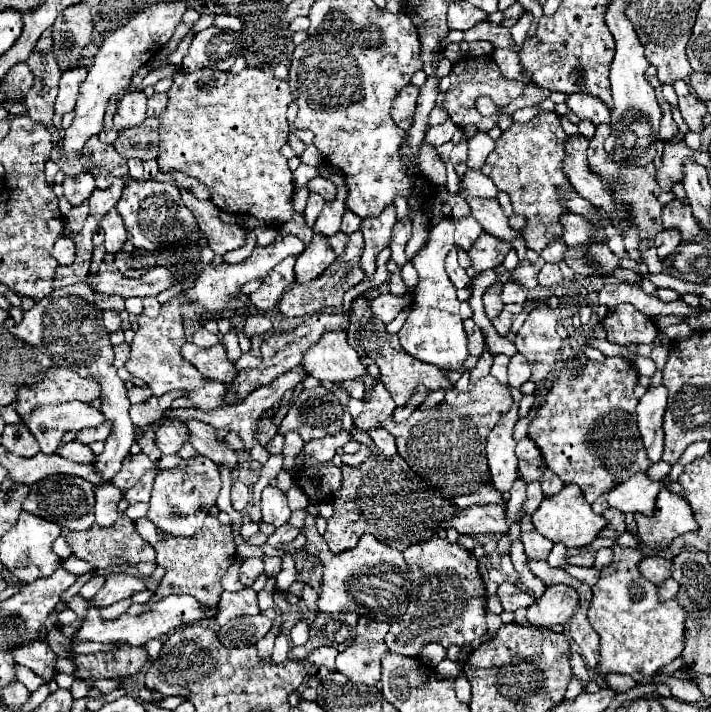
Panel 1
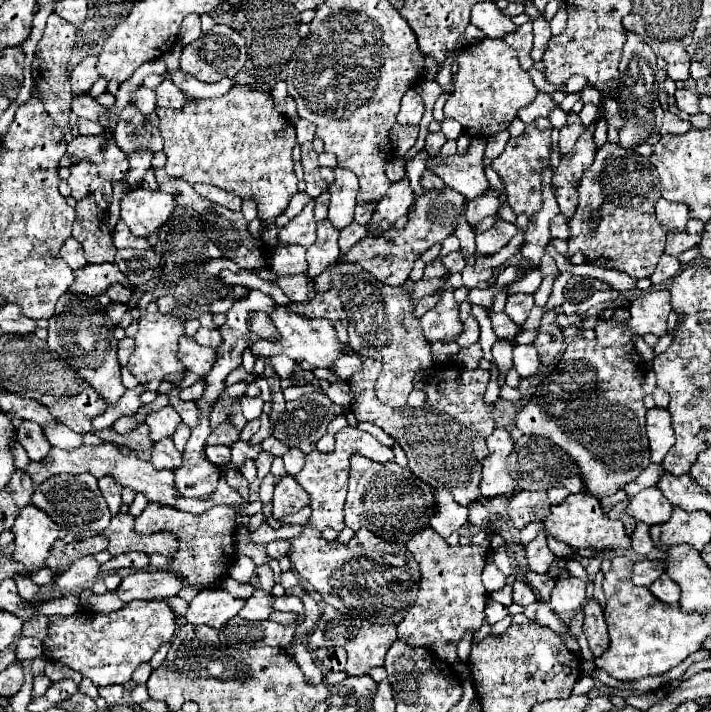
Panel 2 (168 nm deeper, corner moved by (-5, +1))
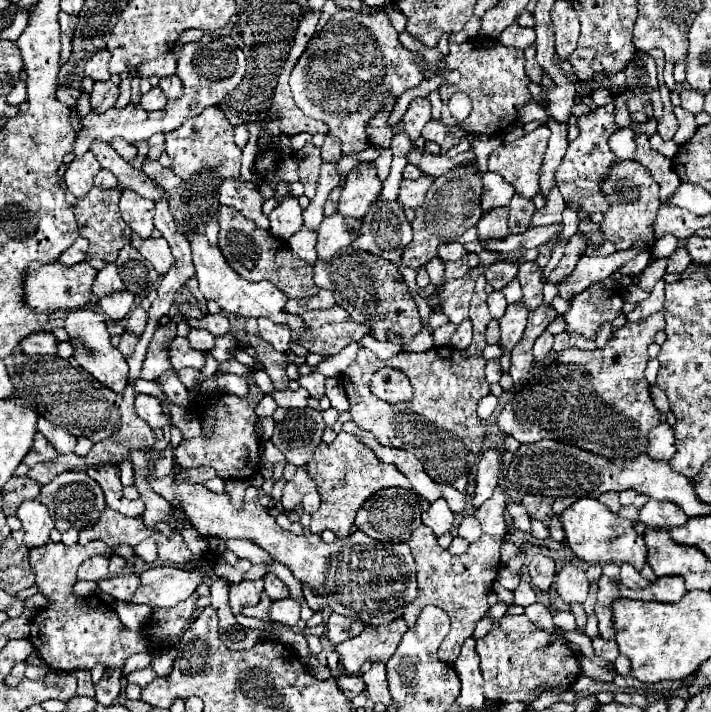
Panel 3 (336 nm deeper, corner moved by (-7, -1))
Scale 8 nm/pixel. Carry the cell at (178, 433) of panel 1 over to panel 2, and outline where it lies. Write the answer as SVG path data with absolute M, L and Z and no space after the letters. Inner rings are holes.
M166 406L166 408L150 414L150 418L146 418L146 424L150 426L150 438L154 442L160 442L164 438L174 436L174 432L182 424L182 420L180 420L180 414L172 406Z

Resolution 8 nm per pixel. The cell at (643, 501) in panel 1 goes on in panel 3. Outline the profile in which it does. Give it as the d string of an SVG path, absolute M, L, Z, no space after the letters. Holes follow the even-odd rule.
M650 498L640 510L640 520L650 528L672 528L684 526L688 522L688 516L674 502Z

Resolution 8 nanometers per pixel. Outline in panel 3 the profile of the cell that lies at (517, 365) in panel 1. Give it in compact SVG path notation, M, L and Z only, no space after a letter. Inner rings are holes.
M544 332L534 344L534 358L542 360L552 350L552 344L554 344L554 336L550 332Z

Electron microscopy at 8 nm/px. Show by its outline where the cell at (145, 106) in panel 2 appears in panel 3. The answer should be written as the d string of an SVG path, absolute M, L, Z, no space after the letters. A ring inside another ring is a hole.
M152 88L148 94L142 96L140 104L142 104L144 110L154 112L154 110L162 110L162 108L166 106L166 100L168 100L168 98L164 96L164 92L162 92L160 88Z

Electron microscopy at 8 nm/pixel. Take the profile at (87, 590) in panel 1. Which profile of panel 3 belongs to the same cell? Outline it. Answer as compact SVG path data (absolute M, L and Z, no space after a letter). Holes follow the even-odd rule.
M136 572L130 574L122 574L122 576L112 576L106 580L100 580L100 588L108 594L112 594L118 600L130 602L132 594L136 592L136 588L140 586L140 576Z

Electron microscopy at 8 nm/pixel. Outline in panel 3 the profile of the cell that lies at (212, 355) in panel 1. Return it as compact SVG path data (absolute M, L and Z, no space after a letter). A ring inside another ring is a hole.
M174 338L172 346L168 350L168 358L170 358L170 364L174 370L180 370L180 368L198 368L200 370L206 362L204 352L196 352L190 348L188 338Z

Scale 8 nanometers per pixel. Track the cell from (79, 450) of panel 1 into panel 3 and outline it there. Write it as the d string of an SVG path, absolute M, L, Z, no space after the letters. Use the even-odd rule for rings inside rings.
M44 416L38 418L38 432L44 434L50 440L50 444L58 450L58 454L70 454L76 446L76 436L74 434L70 434L68 430L48 422Z

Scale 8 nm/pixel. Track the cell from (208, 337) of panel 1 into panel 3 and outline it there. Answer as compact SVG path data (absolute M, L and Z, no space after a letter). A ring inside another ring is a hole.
M194 328L190 330L188 340L190 340L190 348L202 350L202 352L212 350L214 348L214 342L216 342L216 338L210 332L206 332L206 330L194 330Z

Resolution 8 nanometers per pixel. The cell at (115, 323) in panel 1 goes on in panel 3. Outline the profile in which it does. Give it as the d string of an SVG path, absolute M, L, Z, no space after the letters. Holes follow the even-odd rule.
M122 290L122 292L112 292L108 296L102 296L100 300L100 308L102 312L112 318L112 320L124 320L130 310L132 310L132 304L134 304L134 294L128 292L128 290Z

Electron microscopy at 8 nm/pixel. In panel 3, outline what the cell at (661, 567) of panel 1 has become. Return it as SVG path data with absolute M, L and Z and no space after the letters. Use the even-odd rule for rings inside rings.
M620 564L618 584L626 586L626 588L632 588L632 590L642 590L642 588L646 588L650 582L648 582L646 578L642 578L642 576L632 568L632 564Z

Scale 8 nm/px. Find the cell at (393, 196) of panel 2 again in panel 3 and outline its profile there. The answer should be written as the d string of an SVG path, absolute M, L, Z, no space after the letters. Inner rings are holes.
M422 176L418 180L402 180L402 186L400 186L400 196L398 196L398 202L406 208L418 208L422 202L424 202L424 196L428 192L428 188L434 184L434 178L432 176Z

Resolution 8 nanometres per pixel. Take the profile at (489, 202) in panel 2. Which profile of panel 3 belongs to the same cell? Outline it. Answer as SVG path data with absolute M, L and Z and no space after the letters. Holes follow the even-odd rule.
M486 172L484 174L484 192L482 192L482 210L488 212L498 206L508 206L514 196L514 186L506 182L500 174Z

